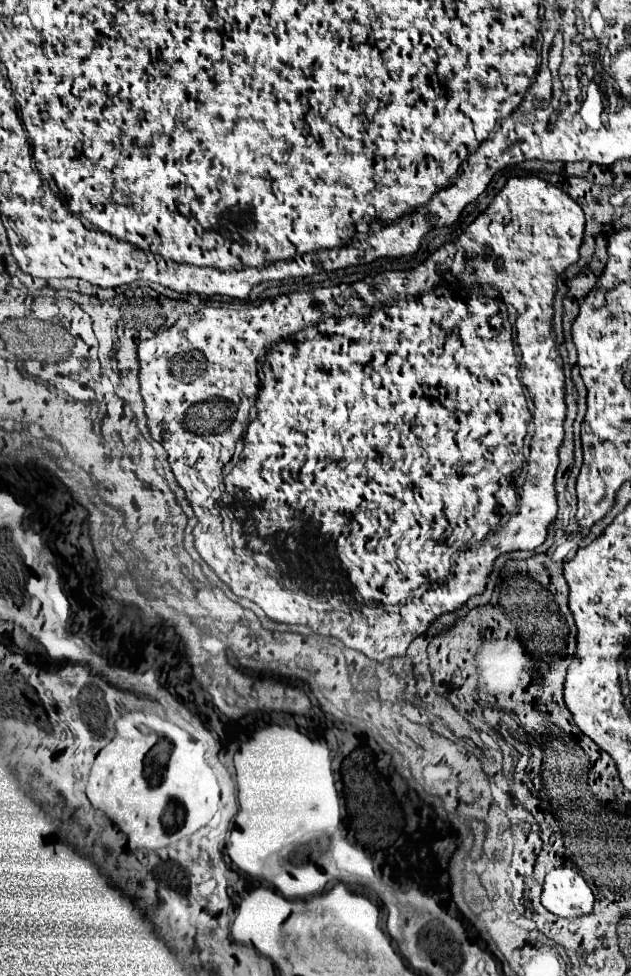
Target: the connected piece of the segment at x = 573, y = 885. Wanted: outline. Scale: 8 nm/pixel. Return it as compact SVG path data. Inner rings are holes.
M558 867L544 877L542 905L560 917L572 919L592 911L594 895L576 869Z

